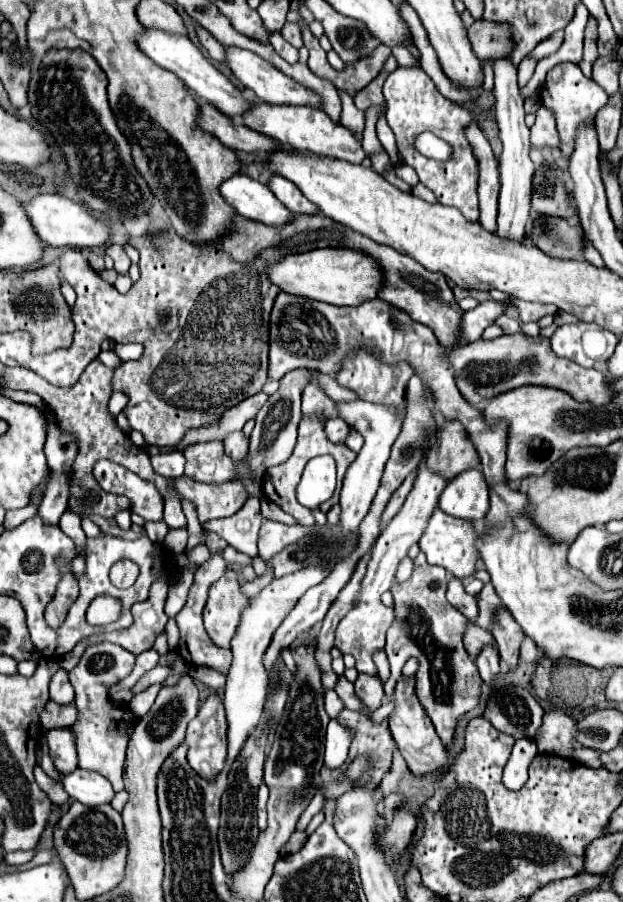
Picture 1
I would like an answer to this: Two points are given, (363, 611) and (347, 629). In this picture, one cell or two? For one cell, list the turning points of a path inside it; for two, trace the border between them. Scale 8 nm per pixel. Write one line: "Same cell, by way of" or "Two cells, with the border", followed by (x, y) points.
Same cell, by way of (354, 621)

